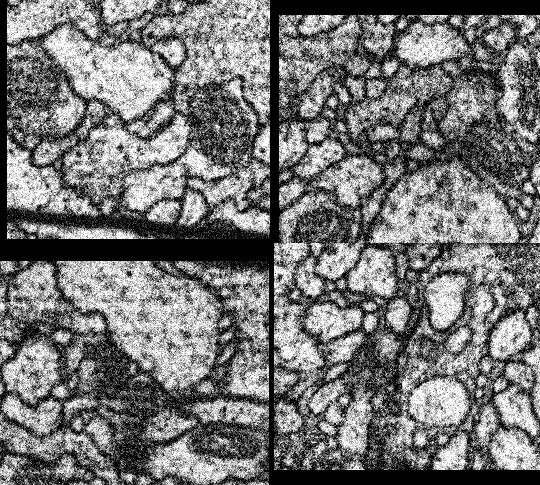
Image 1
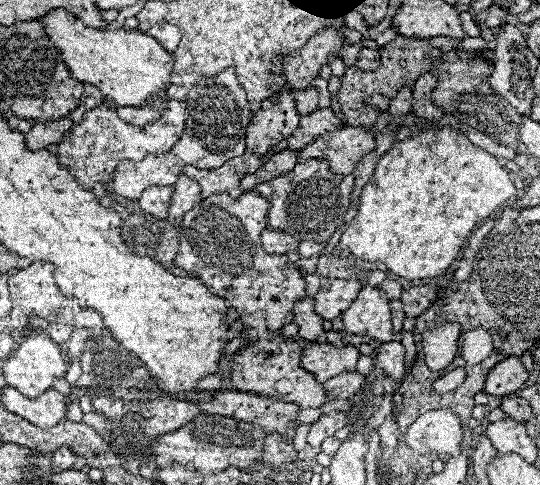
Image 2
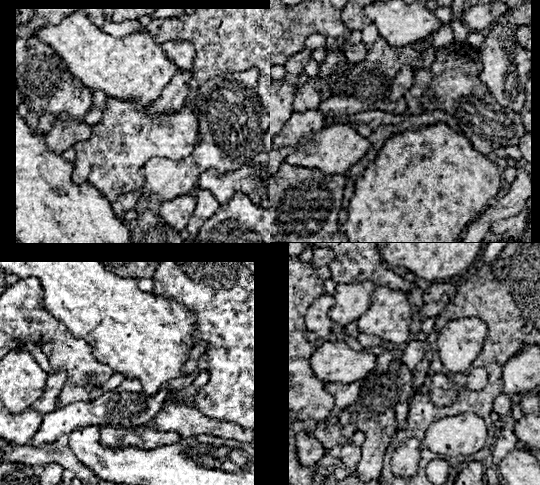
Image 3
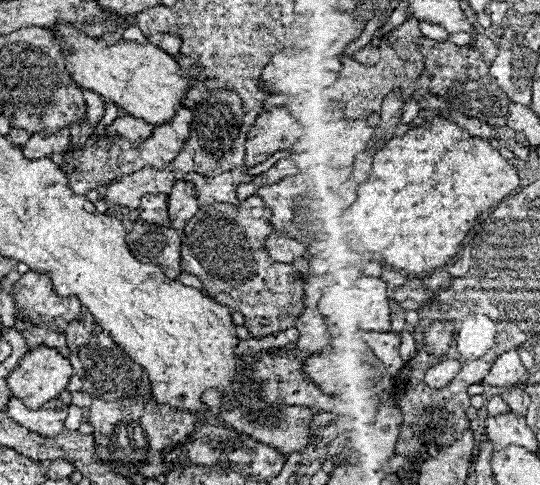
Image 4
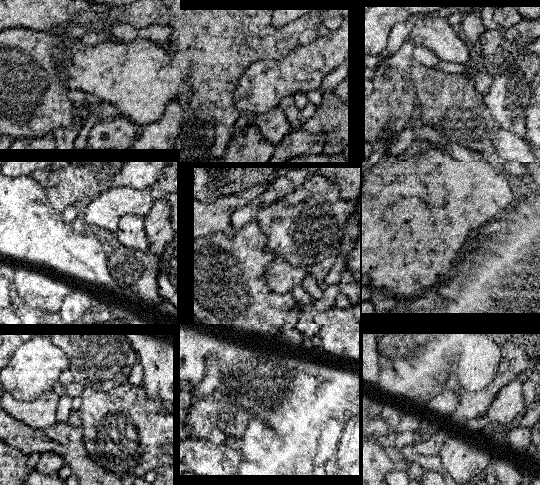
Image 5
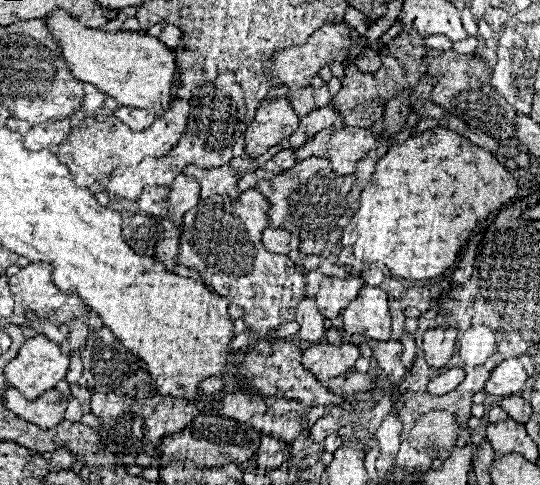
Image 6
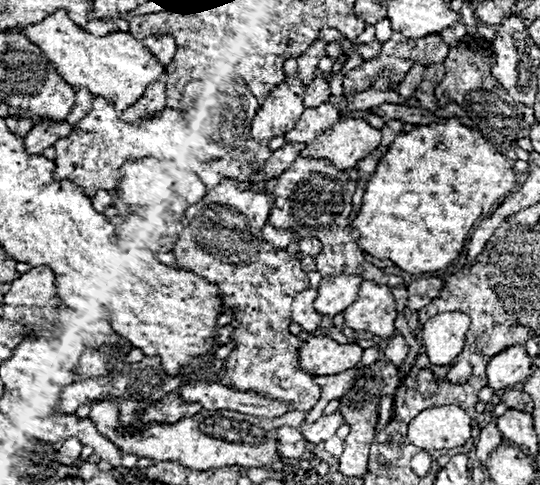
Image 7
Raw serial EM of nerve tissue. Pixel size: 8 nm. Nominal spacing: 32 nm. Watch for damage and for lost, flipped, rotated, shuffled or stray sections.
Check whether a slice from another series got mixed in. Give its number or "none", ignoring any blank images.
none

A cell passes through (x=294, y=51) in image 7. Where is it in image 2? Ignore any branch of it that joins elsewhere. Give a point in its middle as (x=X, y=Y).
(x=242, y=17)

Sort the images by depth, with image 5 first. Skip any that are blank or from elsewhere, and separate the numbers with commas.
5, 4, 6, 2, 1, 7, 3

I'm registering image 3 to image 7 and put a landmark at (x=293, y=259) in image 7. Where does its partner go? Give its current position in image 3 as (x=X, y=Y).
(x=309, y=266)

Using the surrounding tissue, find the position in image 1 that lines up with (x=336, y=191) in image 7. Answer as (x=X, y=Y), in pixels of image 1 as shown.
(x=340, y=234)

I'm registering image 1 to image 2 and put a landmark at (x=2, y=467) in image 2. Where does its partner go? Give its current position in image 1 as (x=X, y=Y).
(x=1, y=477)

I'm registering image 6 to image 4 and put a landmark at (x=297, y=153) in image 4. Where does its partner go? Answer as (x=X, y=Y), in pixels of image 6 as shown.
(x=293, y=145)

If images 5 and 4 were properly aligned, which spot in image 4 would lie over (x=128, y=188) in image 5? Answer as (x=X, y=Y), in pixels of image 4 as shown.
(x=148, y=169)

